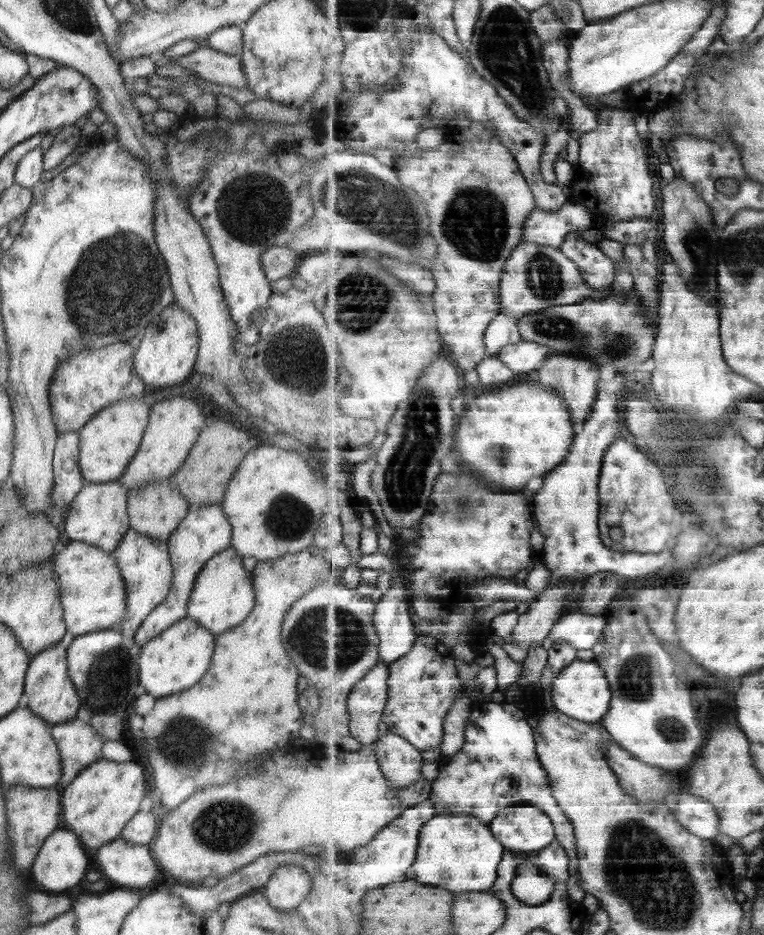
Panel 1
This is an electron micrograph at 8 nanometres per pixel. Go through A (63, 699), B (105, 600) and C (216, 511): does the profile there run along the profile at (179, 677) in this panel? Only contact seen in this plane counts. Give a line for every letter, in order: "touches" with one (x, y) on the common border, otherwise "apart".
A: apart
B: apart
C: touches (162, 629)

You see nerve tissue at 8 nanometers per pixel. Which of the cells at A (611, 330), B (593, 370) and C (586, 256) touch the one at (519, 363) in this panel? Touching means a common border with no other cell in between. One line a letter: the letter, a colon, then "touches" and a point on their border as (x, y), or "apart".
A: touches (541, 344)
B: touches (544, 363)
C: apart

